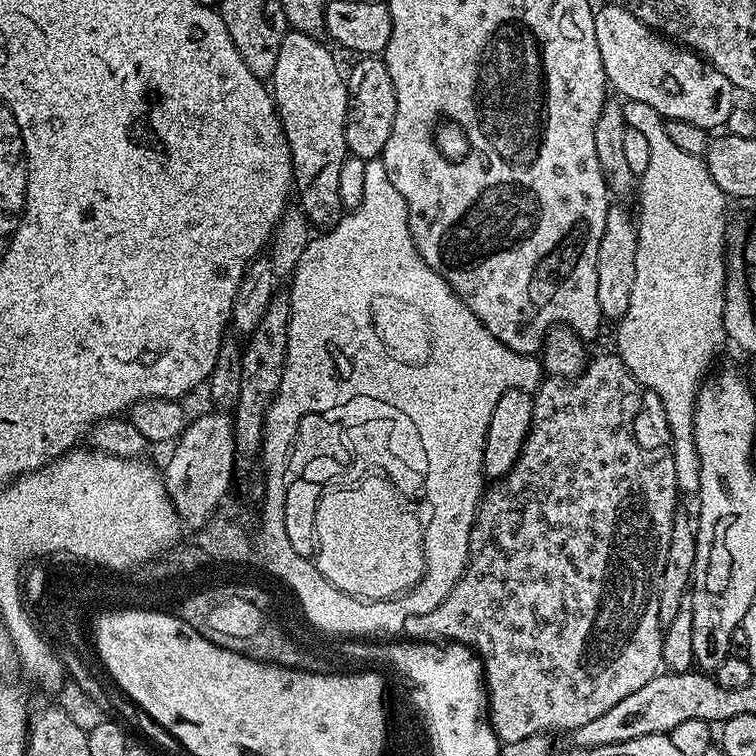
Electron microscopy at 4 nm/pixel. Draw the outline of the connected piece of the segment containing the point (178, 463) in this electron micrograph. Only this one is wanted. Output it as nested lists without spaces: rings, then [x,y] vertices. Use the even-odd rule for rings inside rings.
[[[224,410],[211,411],[197,420],[189,419],[187,428],[171,449],[168,465],[162,468],[168,497],[192,524],[200,523],[214,507],[223,505],[228,487],[231,489],[234,484],[236,443],[232,417]]]

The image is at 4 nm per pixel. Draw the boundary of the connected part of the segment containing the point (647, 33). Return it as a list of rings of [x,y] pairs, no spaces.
[[[614,2],[595,9],[594,38],[598,38],[598,54],[608,83],[621,92],[619,95],[624,100],[654,106],[665,121],[681,120],[705,130],[723,129],[727,125],[737,103],[737,89],[732,87],[726,74],[719,72],[703,56],[653,32]]]

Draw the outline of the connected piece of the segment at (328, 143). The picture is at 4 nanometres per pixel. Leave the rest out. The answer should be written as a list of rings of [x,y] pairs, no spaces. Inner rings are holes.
[[[289,32],[282,38],[282,46],[278,50],[278,62],[274,65],[274,74],[270,78],[270,91],[273,101],[276,105],[276,113],[280,116],[280,125],[284,128],[284,137],[288,140],[290,146],[290,154],[292,155],[292,178],[294,181],[294,192],[298,197],[300,195],[299,211],[308,217],[309,225],[315,226],[317,229],[327,230],[340,219],[342,209],[340,207],[340,199],[338,198],[338,177],[342,170],[342,162],[349,156],[348,147],[346,146],[346,114],[348,113],[348,82],[345,73],[340,72],[340,68],[336,65],[336,60],[332,57],[332,52],[327,48],[329,45],[323,39],[315,36],[307,36],[305,32]]]

